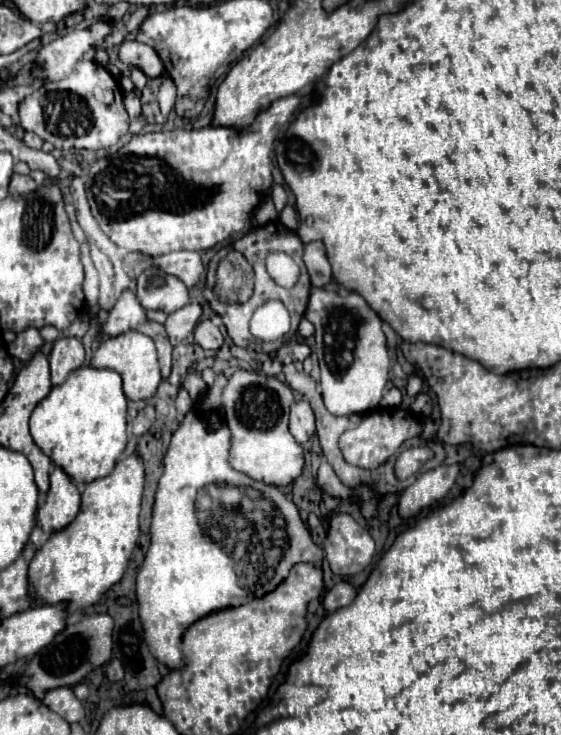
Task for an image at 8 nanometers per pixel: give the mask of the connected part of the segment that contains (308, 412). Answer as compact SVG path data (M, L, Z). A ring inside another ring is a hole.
M306 400L294 402L290 412L290 434L296 438L298 444L306 444L314 434L314 412Z

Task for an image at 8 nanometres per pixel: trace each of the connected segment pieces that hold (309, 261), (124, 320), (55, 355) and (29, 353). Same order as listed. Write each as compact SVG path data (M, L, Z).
M310 242L304 246L304 264L306 270L310 274L312 286L316 288L324 288L332 282L332 272L330 272L330 264L326 258L326 250L322 242Z
M124 292L118 298L116 306L110 310L106 324L102 326L102 334L104 336L118 336L120 332L138 330L146 322L148 322L146 312L140 306L134 292Z
M60 338L54 342L50 352L50 370L52 370L52 386L58 386L66 380L66 376L80 368L84 362L84 348L78 338Z
M28 328L16 336L16 342L10 352L12 352L12 356L20 358L22 362L28 362L40 350L42 344L44 344L44 340L40 338L40 332L36 328Z

